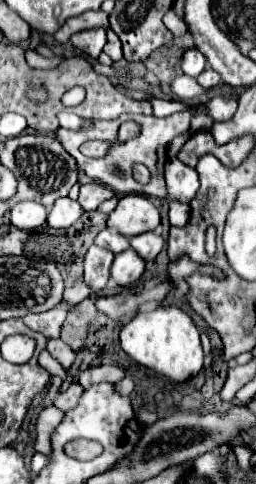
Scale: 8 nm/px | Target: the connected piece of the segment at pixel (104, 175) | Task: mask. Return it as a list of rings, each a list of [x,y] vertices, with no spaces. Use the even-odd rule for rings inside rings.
[[[186,109],[186,111],[176,113],[176,115],[170,115],[170,117],[166,117],[166,119],[158,119],[158,117],[154,117],[154,115],[150,115],[150,117],[140,115],[140,117],[120,117],[120,119],[116,119],[116,121],[98,121],[96,127],[94,127],[96,131],[94,131],[92,137],[112,143],[112,149],[110,149],[110,153],[108,153],[104,159],[88,159],[88,157],[84,157],[84,155],[78,151],[80,145],[86,141],[86,135],[84,135],[84,133],[68,131],[68,129],[58,129],[58,141],[60,141],[62,147],[76,159],[78,167],[80,167],[88,177],[92,177],[92,179],[96,179],[96,181],[100,181],[100,183],[104,183],[104,185],[110,185],[110,187],[112,187],[116,193],[120,193],[120,195],[140,193],[140,183],[136,183],[136,181],[132,179],[132,165],[134,165],[134,163],[144,163],[144,165],[150,169],[150,173],[152,173],[152,179],[150,179],[150,183],[146,185],[146,193],[152,195],[152,197],[160,197],[160,187],[166,187],[166,185],[164,185],[164,163],[166,163],[166,159],[168,159],[166,147],[168,147],[168,143],[170,143],[176,135],[180,135],[180,133],[184,133],[184,131],[190,129],[190,121],[192,121],[192,115],[194,115],[194,113],[196,113],[196,109]],[[124,121],[134,121],[134,123],[138,123],[138,125],[140,125],[140,133],[138,133],[134,139],[126,141],[126,143],[118,143],[118,141],[116,141],[118,127],[120,127]]]

